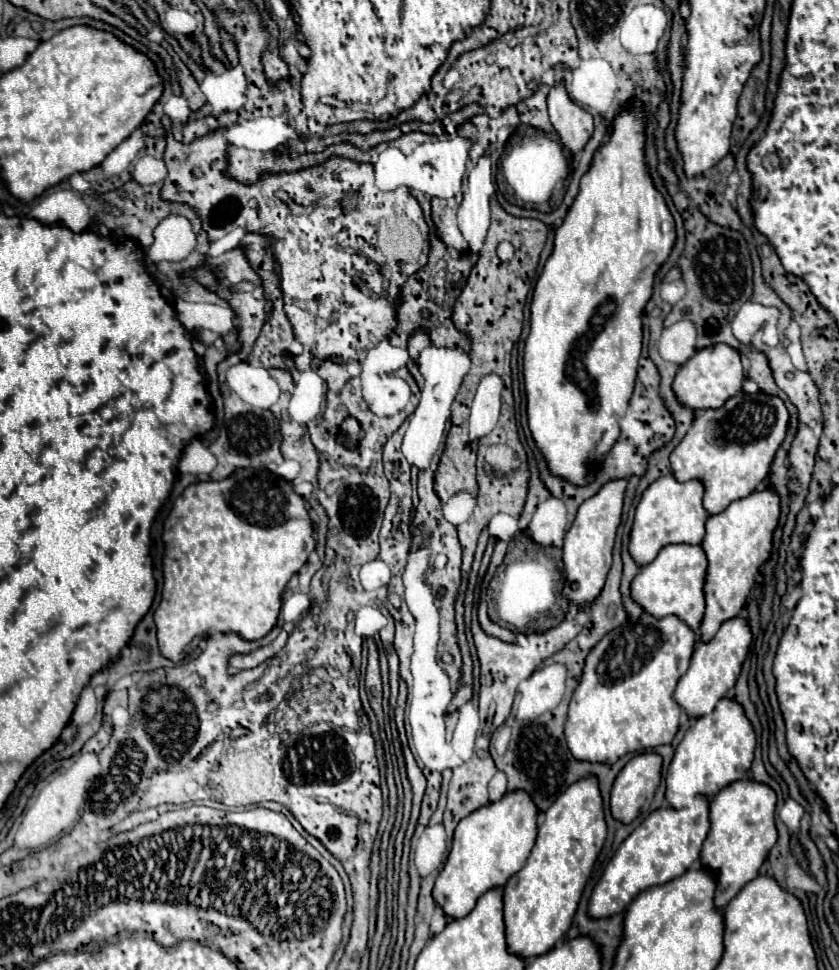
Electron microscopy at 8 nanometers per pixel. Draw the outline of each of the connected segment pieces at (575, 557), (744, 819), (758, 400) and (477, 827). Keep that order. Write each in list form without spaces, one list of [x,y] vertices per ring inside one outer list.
[[[610,479],[596,495],[586,499],[568,529],[564,537],[564,569],[566,569],[566,585],[564,595],[566,599],[574,601],[576,605],[584,607],[594,601],[594,597],[600,593],[600,587],[604,587],[604,579],[612,565],[612,547],[616,539],[616,531],[622,521],[622,509],[624,509],[624,491],[628,481],[626,479]]]
[[[740,779],[726,785],[710,801],[710,833],[702,847],[702,865],[718,871],[718,891],[716,905],[724,909],[730,899],[758,873],[764,865],[768,851],[778,839],[774,825],[776,793],[764,783],[752,779]]]
[[[764,391],[750,395],[750,393],[736,393],[732,399],[728,399],[728,403],[720,409],[704,409],[700,413],[696,413],[696,419],[690,427],[690,431],[686,433],[686,437],[682,439],[682,443],[674,449],[674,453],[670,455],[670,463],[672,463],[672,471],[674,477],[678,481],[690,481],[690,479],[700,479],[706,487],[704,493],[704,507],[710,515],[724,511],[732,501],[742,499],[746,495],[750,495],[752,491],[758,489],[758,485],[770,475],[770,465],[776,457],[778,447],[784,443],[786,433],[788,433],[788,409],[784,405],[784,401],[780,397],[768,395]]]
[[[516,789],[472,811],[458,823],[444,869],[434,883],[434,899],[448,917],[458,919],[468,915],[482,893],[492,887],[504,887],[506,881],[524,867],[536,843],[536,817],[538,807],[532,795],[524,789]]]

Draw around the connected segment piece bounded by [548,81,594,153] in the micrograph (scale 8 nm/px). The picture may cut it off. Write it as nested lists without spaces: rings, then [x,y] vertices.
[[[558,81],[550,89],[548,113],[550,113],[550,121],[554,129],[558,131],[562,143],[572,153],[576,153],[578,149],[586,145],[586,141],[590,139],[594,131],[594,119],[586,109],[582,109],[570,99],[564,81]]]

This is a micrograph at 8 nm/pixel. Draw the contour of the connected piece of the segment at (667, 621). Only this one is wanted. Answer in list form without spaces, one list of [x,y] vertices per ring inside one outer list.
[[[642,613],[636,621],[626,621],[616,631],[604,635],[604,639],[590,651],[580,685],[574,691],[568,709],[568,723],[564,727],[568,735],[568,747],[576,759],[614,763],[626,753],[650,749],[670,743],[678,733],[682,707],[674,701],[674,689],[690,665],[690,657],[696,645],[696,633],[676,615],[658,619],[650,613]]]

